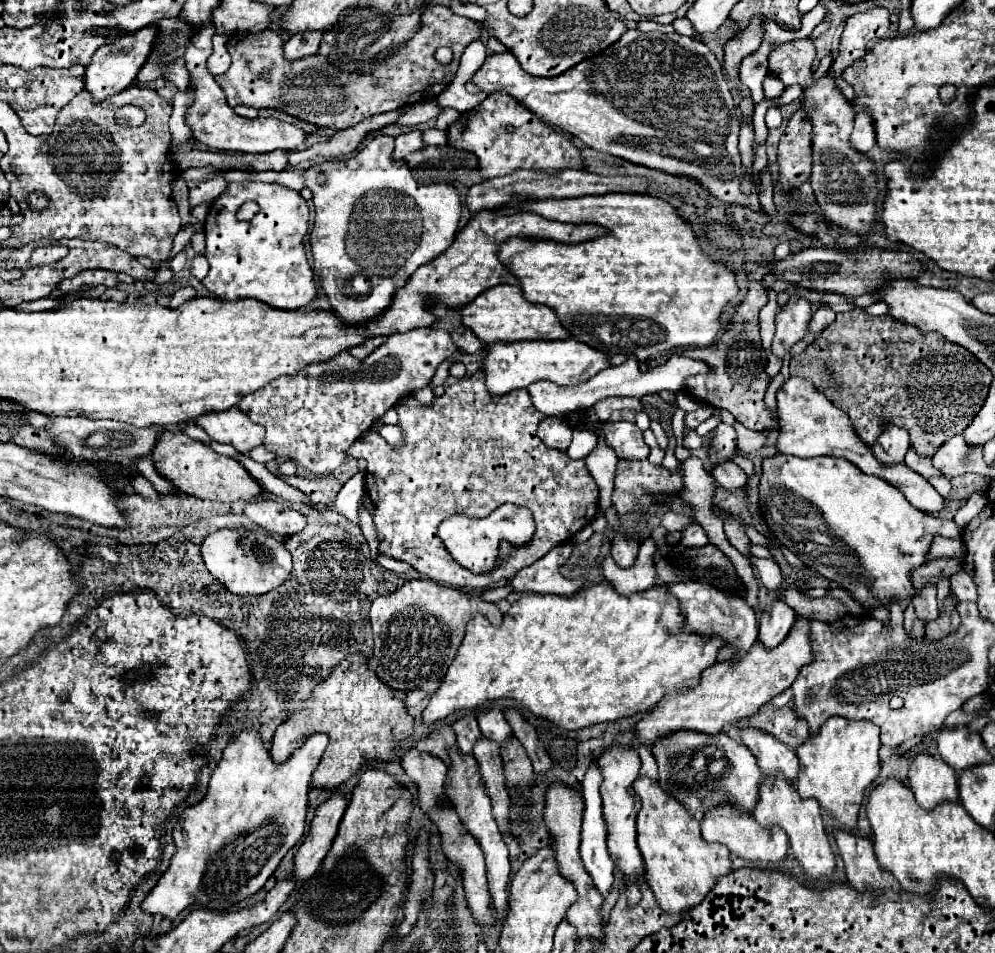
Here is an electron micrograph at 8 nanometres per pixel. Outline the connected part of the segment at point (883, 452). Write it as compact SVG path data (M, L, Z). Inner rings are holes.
M886 426L886 430L872 444L872 452L874 452L876 460L884 466L902 464L908 448L910 448L908 432L904 428L896 428L896 426Z

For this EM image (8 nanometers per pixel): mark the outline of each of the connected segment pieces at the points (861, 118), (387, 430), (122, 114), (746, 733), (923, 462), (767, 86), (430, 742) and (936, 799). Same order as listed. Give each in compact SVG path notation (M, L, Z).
M862 110L856 116L854 132L852 132L852 146L860 152L868 152L876 146L876 134L874 134L874 120L868 118L868 114Z
M382 426L382 428L378 430L378 434L380 434L390 446L394 446L394 448L404 446L404 440L406 440L406 438L402 438L400 426Z
M124 106L118 110L118 122L128 124L128 126L140 126L146 119L145 112L134 106Z
M742 728L742 742L756 756L762 776L780 774L790 784L796 782L800 762L798 762L798 756L786 744L782 744L774 736L754 730L754 728Z
M908 450L908 454L906 454L906 464L908 464L914 472L918 472L920 476L924 476L926 480L928 480L928 478L934 478L934 476L942 476L940 470L936 470L936 468L932 466L930 458L920 458L920 456L918 456L916 452L912 452L912 450Z
M766 78L762 84L765 99L774 99L784 91L785 85L778 78Z
M442 726L442 728L438 728L436 732L432 732L426 740L420 740L420 742L416 744L416 748L418 748L420 752L426 752L426 754L432 754L432 756L440 758L440 760L450 768L450 766L452 766L452 760L450 760L450 756L448 756L448 750L450 750L454 744L456 744L456 734L454 734L454 730L452 730L450 726Z
M916 754L910 762L910 790L918 804L932 812L946 802L958 802L958 776L930 754Z

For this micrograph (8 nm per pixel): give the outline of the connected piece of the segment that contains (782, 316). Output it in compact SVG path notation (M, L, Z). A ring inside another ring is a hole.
M792 296L786 306L780 306L776 312L776 334L772 340L772 354L784 358L788 350L810 334L812 304L800 296Z

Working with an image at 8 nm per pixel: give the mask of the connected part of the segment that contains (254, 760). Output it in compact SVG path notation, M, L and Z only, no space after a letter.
M242 730L236 740L224 748L222 760L212 772L206 798L184 812L184 818L174 830L174 842L178 850L170 860L170 868L162 874L162 878L158 880L154 890L150 890L150 894L144 898L140 908L152 916L174 920L184 908L192 904L230 908L232 904L254 896L274 874L286 852L304 834L308 810L306 794L310 790L310 776L316 770L322 752L326 750L326 744L326 734L312 734L302 744L302 748L294 750L288 762L274 766L270 752L262 744L260 736L254 730Z

